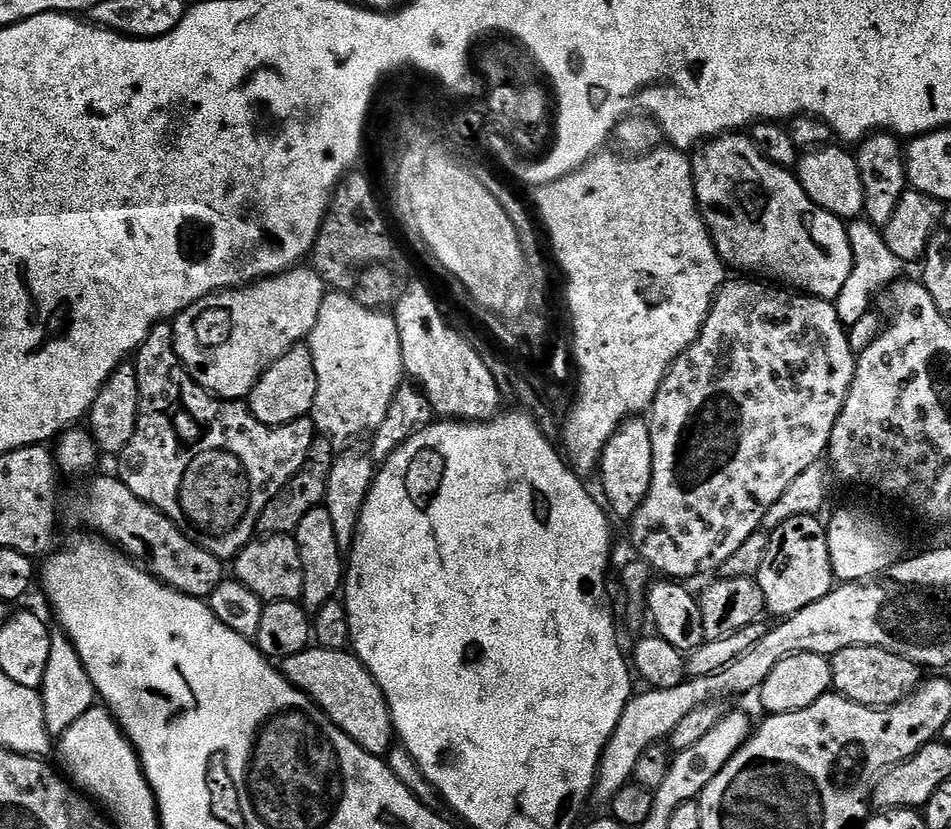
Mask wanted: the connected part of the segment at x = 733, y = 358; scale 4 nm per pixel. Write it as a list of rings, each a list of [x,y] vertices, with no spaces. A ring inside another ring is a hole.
[[[752,278],[736,279],[740,280],[729,279],[720,287],[698,338],[670,365],[650,409],[654,466],[650,490],[630,521],[632,544],[636,547],[635,555],[644,560],[653,573],[677,582],[688,582],[691,576],[700,576],[703,572],[715,573],[720,569],[726,558],[730,558],[730,554],[735,554],[741,548],[746,538],[761,531],[770,506],[774,506],[774,502],[778,502],[778,498],[786,494],[790,482],[794,482],[794,478],[798,478],[802,470],[807,470],[809,466],[819,464],[825,459],[834,422],[838,422],[842,414],[842,406],[856,373],[858,356],[850,348],[846,325],[838,318],[833,301],[819,300],[817,296],[785,290],[783,287],[757,282]]]

